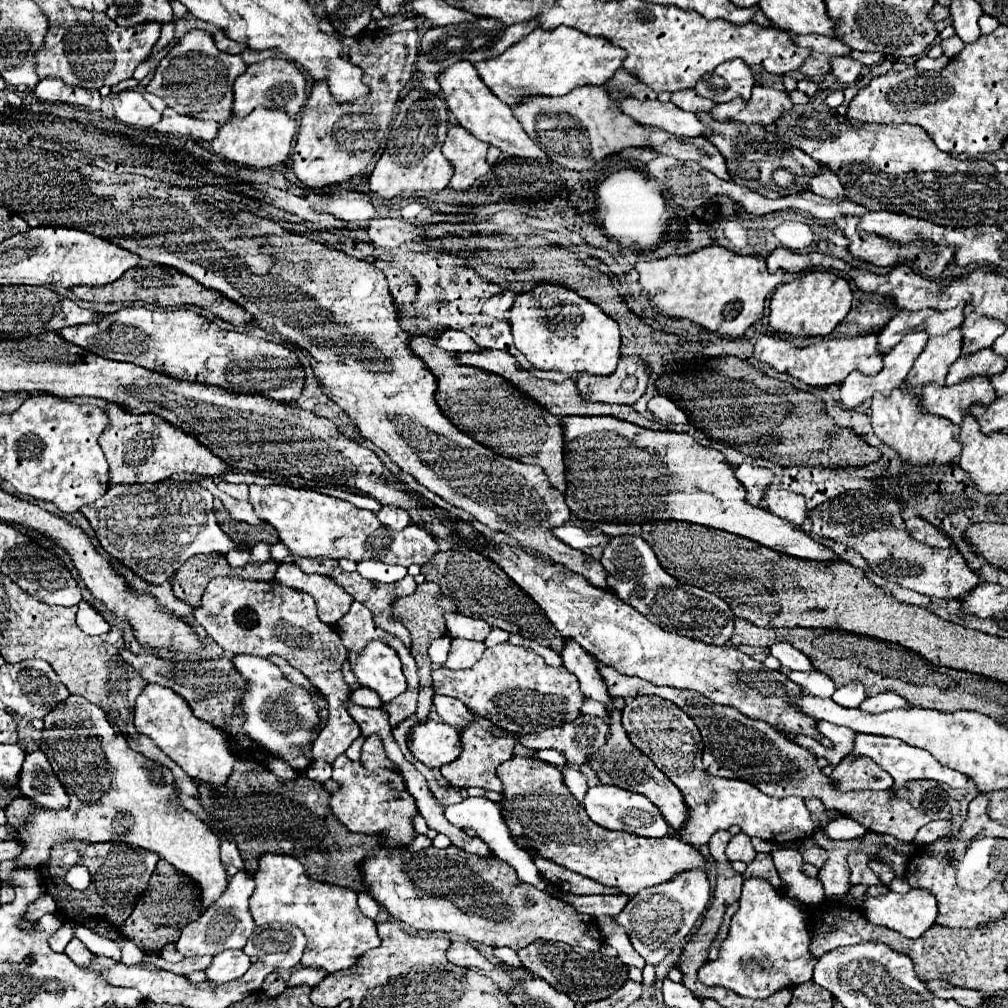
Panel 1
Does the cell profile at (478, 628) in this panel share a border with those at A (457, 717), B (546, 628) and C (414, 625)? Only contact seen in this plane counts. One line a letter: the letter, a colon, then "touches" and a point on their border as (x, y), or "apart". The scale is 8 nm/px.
A: apart
B: touches (475, 617)
C: touches (445, 621)

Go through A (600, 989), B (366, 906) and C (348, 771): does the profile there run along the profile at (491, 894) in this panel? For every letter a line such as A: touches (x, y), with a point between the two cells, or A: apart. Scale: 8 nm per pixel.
A: touches (559, 941)
B: touches (371, 897)
C: touches (395, 846)

